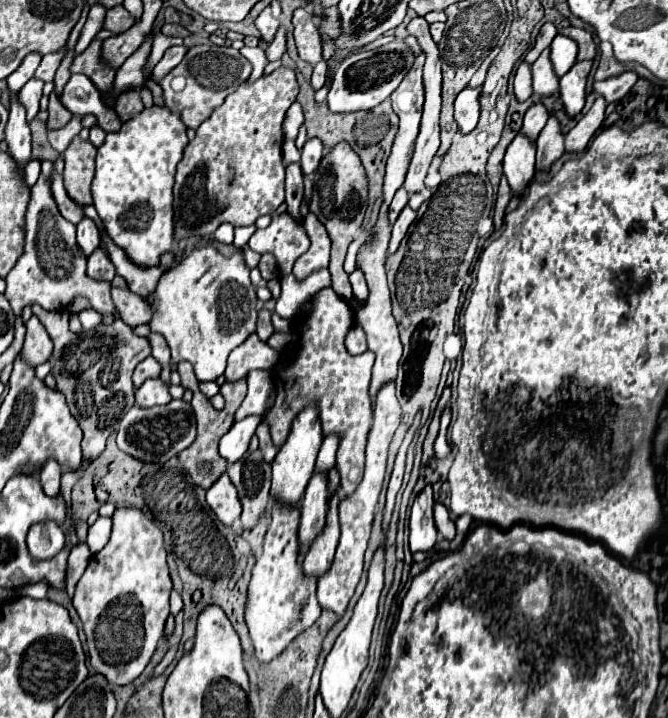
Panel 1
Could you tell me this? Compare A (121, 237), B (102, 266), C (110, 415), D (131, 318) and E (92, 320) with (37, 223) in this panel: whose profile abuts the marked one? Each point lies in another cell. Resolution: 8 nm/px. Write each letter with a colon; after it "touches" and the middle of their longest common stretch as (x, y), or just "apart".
A: apart
B: touches (92, 277)
C: touches (46, 309)
D: touches (112, 301)
E: touches (97, 311)

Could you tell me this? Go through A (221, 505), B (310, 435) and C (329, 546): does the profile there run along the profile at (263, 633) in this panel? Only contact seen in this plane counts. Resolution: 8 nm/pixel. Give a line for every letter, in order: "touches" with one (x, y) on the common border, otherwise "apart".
A: apart
B: touches (285, 502)
C: touches (305, 572)

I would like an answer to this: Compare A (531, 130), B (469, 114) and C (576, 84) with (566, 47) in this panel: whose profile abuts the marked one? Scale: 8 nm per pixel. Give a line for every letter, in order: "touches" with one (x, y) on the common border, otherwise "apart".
A: apart
B: apart
C: touches (568, 69)

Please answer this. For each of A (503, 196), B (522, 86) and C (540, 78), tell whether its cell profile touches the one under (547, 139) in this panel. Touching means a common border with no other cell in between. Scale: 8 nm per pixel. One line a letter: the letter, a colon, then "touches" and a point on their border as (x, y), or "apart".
A: apart
B: apart
C: apart

